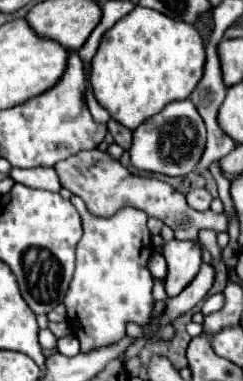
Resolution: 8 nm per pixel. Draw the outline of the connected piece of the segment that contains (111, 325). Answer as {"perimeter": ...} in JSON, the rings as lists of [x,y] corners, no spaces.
{"perimeter":[[[71,197],[71,203],[81,215],[83,221],[83,237],[77,243],[77,265],[75,275],[71,279],[69,291],[65,295],[65,307],[67,307],[67,323],[75,337],[81,341],[81,351],[93,351],[95,347],[109,347],[115,345],[125,335],[127,323],[137,323],[139,327],[147,325],[151,321],[153,311],[153,279],[147,271],[147,261],[153,253],[151,247],[151,233],[147,229],[147,215],[139,209],[125,207],[123,211],[117,211],[113,217],[95,217],[87,211],[85,203],[79,197]]]}

